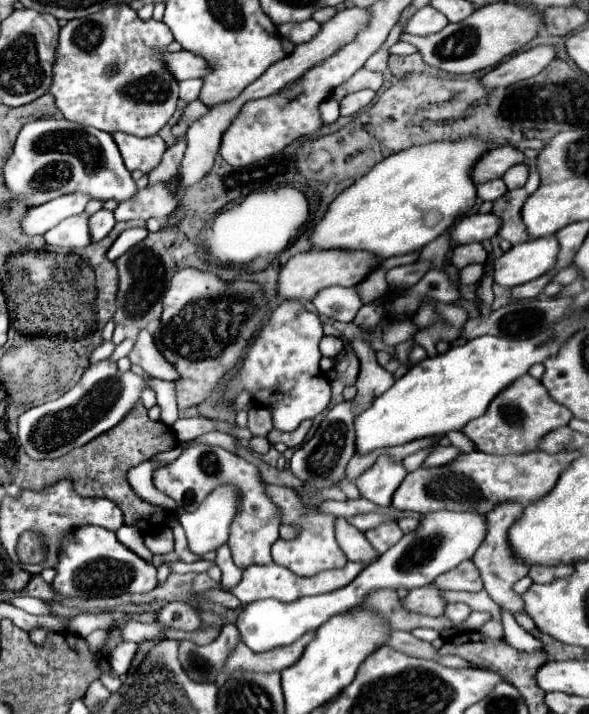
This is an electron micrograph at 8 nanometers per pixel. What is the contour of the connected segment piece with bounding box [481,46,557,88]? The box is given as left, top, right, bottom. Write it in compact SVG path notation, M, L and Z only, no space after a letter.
M535 46L531 50L509 56L501 64L497 64L491 72L487 72L481 80L487 88L505 88L525 78L537 76L555 58L557 50L553 46Z

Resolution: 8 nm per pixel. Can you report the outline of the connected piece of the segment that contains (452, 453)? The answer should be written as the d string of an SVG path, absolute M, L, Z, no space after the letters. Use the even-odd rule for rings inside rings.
M435 446L433 454L425 460L423 466L427 466L427 468L431 468L431 466L443 466L443 464L455 460L457 456L459 456L459 452L457 452L457 448L453 448L453 446L447 446L447 448L443 448L443 446Z

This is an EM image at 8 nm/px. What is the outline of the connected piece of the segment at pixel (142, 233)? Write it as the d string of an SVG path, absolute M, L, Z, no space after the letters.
M129 228L129 230L125 230L117 240L115 240L115 244L109 248L109 252L107 252L107 258L111 260L111 262L115 262L119 256L123 256L127 250L131 250L133 246L137 246L141 240L145 240L147 238L147 230L145 228Z

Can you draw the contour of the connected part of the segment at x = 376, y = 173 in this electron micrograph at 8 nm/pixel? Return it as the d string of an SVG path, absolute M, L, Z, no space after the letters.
M471 136L467 140L457 140L457 142L445 140L439 144L411 146L405 148L403 152L387 156L385 160L375 164L371 172L367 172L363 178L359 178L355 184L351 184L331 202L327 214L311 234L313 248L367 250L383 258L421 250L425 244L447 232L457 222L457 218L461 218L475 206L477 188L471 180L471 168L475 168L479 156L483 156L491 148L493 144L487 144L487 140L475 140Z

